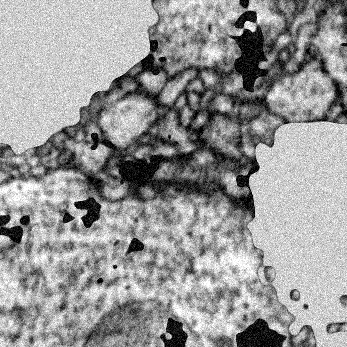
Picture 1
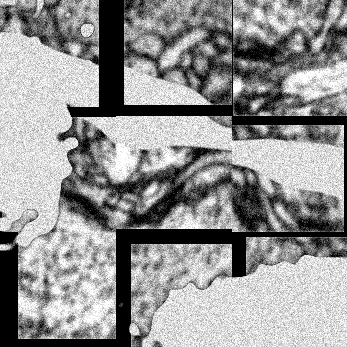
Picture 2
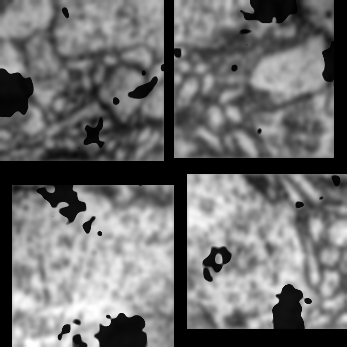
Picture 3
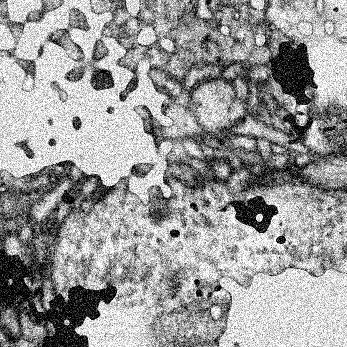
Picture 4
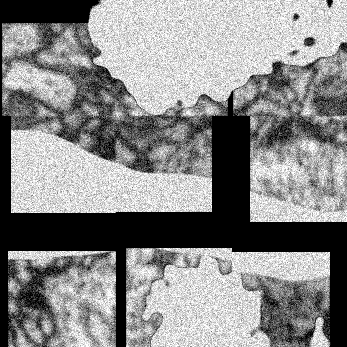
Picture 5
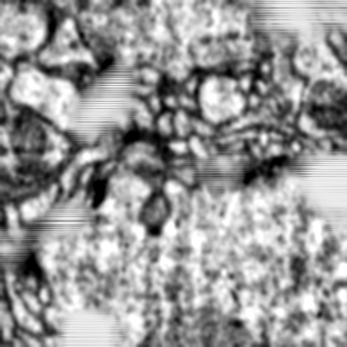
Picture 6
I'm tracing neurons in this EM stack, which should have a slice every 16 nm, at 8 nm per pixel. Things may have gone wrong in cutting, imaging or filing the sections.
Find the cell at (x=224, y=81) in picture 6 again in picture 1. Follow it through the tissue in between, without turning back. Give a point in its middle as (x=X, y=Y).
(x=127, y=119)

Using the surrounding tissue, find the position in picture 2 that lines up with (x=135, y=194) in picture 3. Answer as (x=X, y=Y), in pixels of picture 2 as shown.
(x=128, y=216)

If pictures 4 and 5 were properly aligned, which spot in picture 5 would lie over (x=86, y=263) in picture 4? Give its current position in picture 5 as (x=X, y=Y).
(x=87, y=306)

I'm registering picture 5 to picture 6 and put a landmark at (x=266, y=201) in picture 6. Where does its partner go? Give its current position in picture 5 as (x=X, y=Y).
(x=283, y=168)

